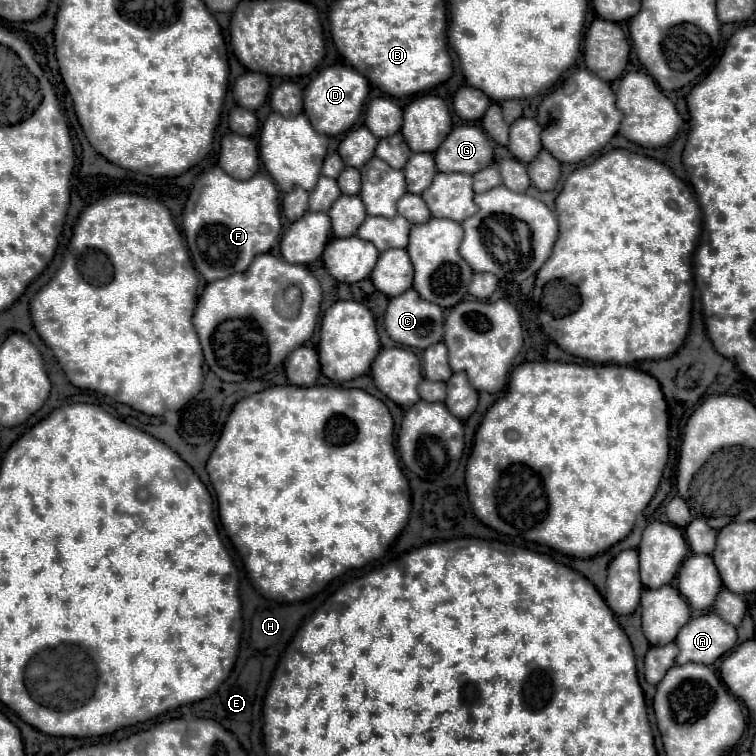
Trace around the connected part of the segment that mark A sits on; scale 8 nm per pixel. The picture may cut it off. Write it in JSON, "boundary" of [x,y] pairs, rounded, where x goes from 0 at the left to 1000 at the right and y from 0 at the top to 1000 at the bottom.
{"boundary":[[[937,810],[902,828],[894,852],[899,857],[894,878],[942,878],[974,852],[974,831]]]}

